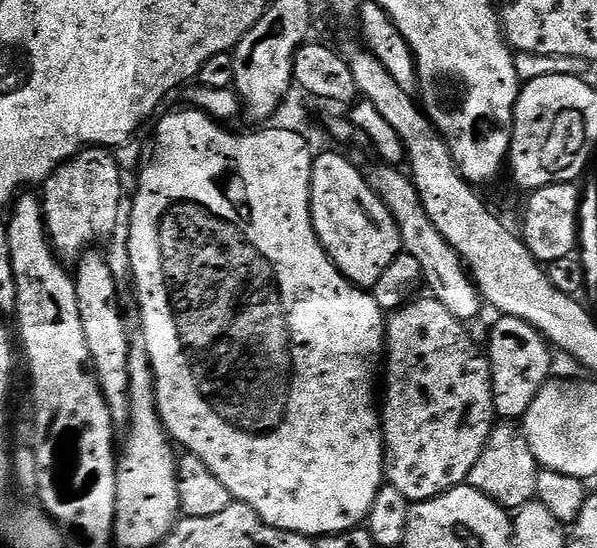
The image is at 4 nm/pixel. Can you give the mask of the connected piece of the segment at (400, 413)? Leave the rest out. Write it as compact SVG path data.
M417 296L398 310L392 311L387 318L387 369L383 374L383 429L385 432L385 448L387 451L387 482L388 485L399 488L410 503L426 502L429 498L437 498L462 485L468 479L471 468L479 460L483 448L489 439L489 433L495 425L493 408L493 372L489 367L489 355L484 349L477 347L475 339L469 335L469 330L462 319L456 318L440 298Z

